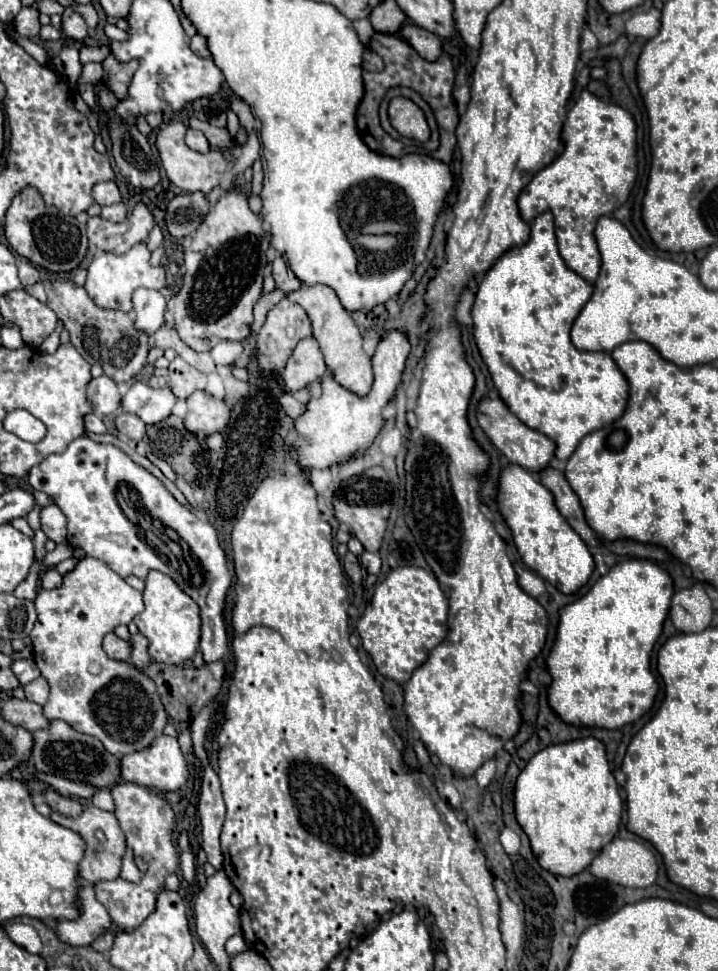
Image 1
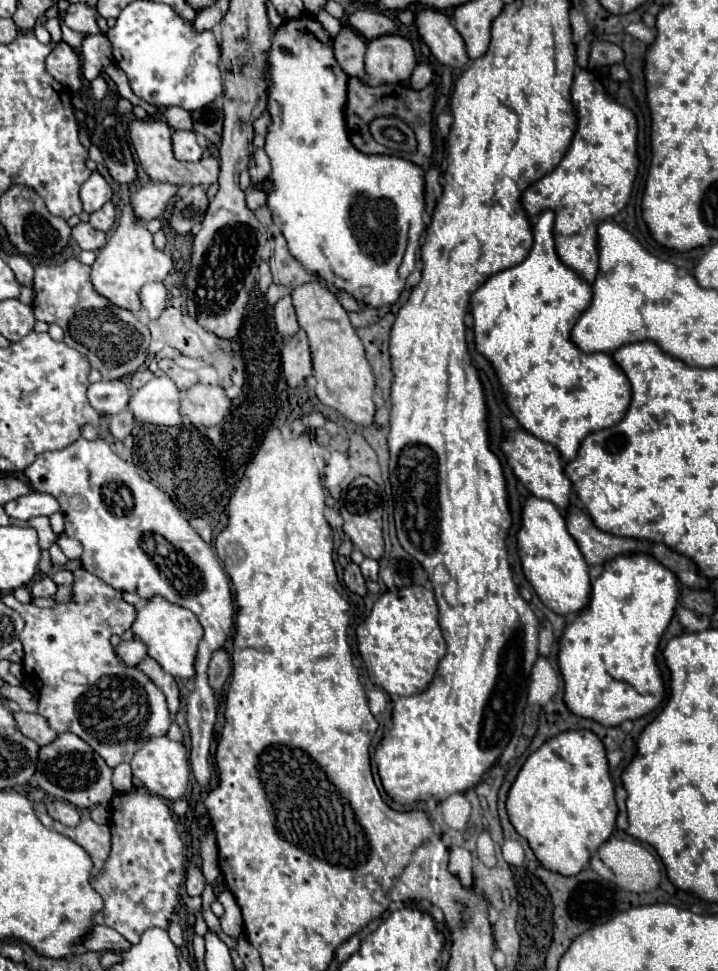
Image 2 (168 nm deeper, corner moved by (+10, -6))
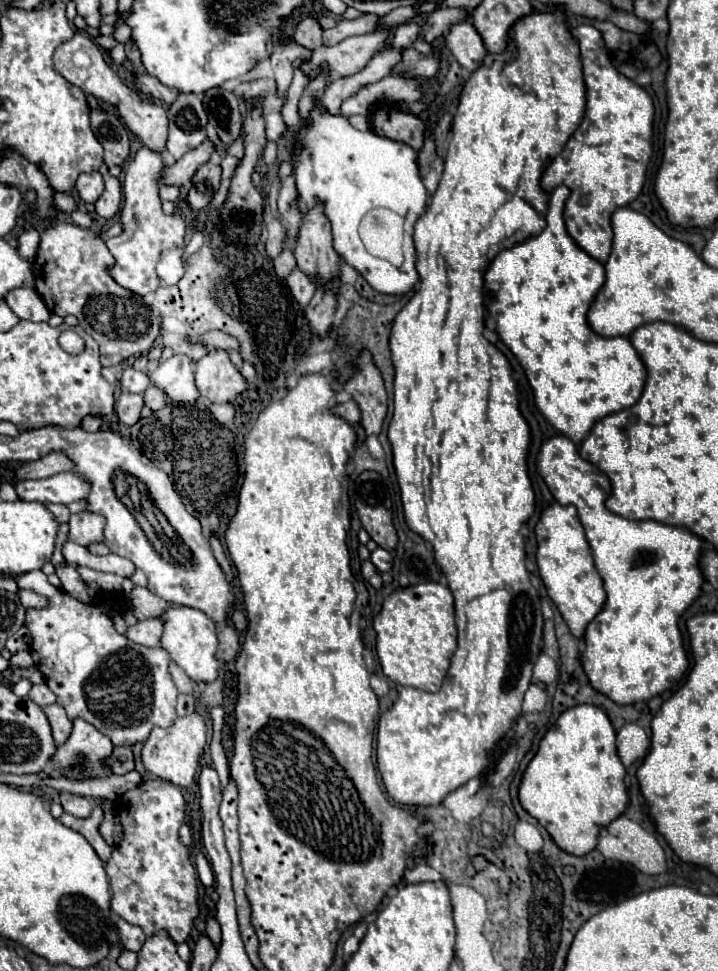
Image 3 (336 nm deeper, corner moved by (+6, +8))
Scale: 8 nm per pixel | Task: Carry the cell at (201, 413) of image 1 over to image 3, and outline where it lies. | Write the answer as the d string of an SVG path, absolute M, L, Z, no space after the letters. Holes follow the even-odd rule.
M212 350L196 362L196 386L202 396L216 404L226 404L246 390L246 380L230 362L226 350Z

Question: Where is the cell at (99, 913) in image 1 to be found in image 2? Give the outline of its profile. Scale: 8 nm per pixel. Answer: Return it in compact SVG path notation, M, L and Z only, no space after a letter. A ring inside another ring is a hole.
M92 926L92 930L86 934L86 938L82 940L82 946L86 950L94 950L94 952L102 952L102 950L124 950L128 948L128 940L124 940L116 930L108 928L108 926Z

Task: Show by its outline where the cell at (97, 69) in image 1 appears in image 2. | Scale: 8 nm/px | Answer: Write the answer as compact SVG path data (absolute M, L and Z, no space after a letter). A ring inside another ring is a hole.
M88 34L82 42L82 76L84 80L94 80L102 66L112 64L112 48L104 34Z

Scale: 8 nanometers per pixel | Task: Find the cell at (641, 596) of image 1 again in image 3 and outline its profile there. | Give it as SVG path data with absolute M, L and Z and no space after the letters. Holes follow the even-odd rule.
M554 436L542 444L538 454L538 468L554 498L562 506L572 504L578 510L580 522L586 530L586 538L594 554L596 570L604 580L604 590L608 596L602 612L588 624L584 636L586 652L582 654L582 664L590 684L616 704L644 702L670 690L676 682L682 680L690 666L678 620L702 592L702 538L682 526L668 526L662 522L630 522L618 514L612 514L606 508L606 500L612 492L610 478L594 464L580 458L574 442L566 436Z

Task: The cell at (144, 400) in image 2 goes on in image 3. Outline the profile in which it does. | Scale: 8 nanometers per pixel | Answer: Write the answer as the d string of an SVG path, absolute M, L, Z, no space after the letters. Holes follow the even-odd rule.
M174 354L166 362L158 364L150 378L154 386L162 388L172 402L196 402L200 398L198 388L194 384L194 362L184 354Z

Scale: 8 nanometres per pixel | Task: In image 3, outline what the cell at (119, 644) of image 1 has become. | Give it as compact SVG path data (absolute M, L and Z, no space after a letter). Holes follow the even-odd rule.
M146 618L140 620L138 624L130 626L126 636L142 646L158 646L160 644L160 636L164 630L164 620L162 618Z

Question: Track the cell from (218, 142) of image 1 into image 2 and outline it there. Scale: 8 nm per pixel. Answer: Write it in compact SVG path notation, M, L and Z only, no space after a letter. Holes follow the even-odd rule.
M172 106L164 112L168 124L174 128L174 130L192 130L190 126L190 112L184 110L184 108L178 108L178 106Z

